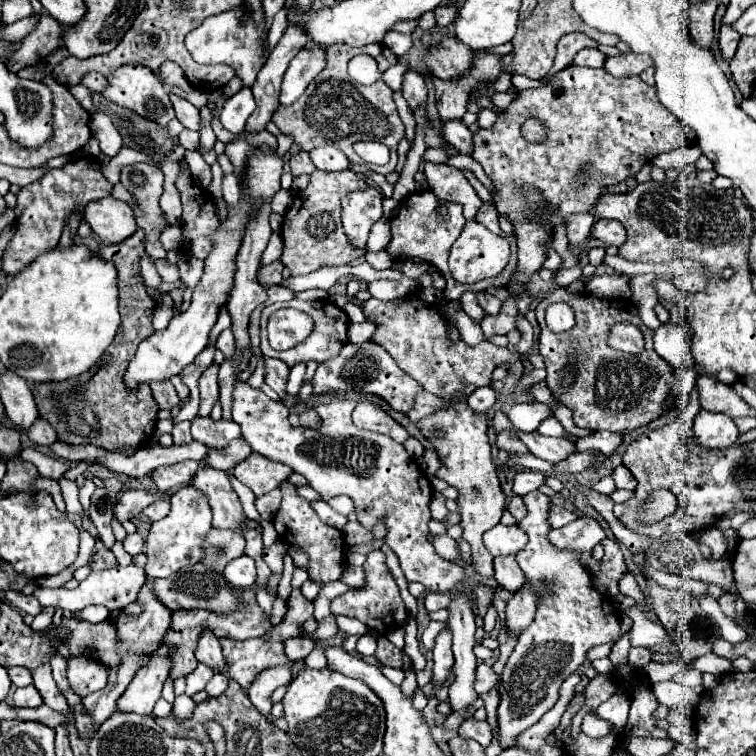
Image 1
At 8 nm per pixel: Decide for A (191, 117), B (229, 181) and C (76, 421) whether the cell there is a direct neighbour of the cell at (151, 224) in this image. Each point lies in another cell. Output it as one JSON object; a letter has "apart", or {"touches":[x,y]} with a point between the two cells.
{"A":"apart","B":"apart","C":{"touches":[144,237]}}

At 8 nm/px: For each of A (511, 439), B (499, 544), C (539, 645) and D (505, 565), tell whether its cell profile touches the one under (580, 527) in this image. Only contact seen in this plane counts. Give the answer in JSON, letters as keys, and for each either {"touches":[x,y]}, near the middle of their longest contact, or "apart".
{"A":"apart","B":"apart","C":{"touches":[566,551]},"D":"apart"}

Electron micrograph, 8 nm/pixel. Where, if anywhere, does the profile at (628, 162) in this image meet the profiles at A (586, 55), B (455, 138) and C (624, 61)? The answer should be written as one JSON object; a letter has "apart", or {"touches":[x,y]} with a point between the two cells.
{"A":{"touches":[587,66]},"B":{"touches":[473,144]},"C":{"touches":[620,76]}}

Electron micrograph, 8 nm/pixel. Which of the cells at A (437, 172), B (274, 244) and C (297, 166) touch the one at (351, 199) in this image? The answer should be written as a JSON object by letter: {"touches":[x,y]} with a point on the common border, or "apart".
{"A":"apart","B":"apart","C":"apart"}

